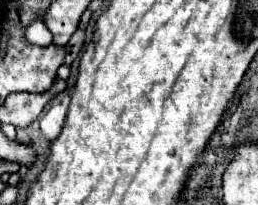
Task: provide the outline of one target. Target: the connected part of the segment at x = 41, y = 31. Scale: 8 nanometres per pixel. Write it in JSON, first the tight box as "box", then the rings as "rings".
{"box":[25,22,53,46],"rings":[[[33,22],[33,24],[27,28],[25,36],[27,36],[27,40],[29,40],[29,42],[39,46],[49,45],[53,40],[53,36],[49,31],[49,28],[47,28],[43,22],[37,22],[37,24]]]}

